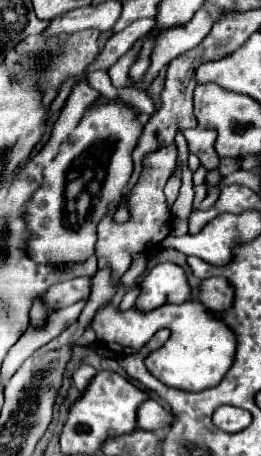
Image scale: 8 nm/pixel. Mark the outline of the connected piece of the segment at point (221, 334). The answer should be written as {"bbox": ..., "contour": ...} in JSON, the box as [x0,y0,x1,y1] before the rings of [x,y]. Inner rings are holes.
{"bbox":[91,299,235,391],"contour":[[[189,299],[177,305],[167,303],[149,312],[137,309],[121,311],[111,303],[105,303],[97,309],[95,319],[91,319],[91,329],[95,331],[99,345],[105,345],[121,355],[133,353],[137,347],[143,347],[161,327],[170,329],[170,337],[145,359],[147,369],[159,381],[183,391],[203,391],[215,387],[223,379],[233,363],[235,335],[227,325],[213,319],[213,315],[197,301]]]}

